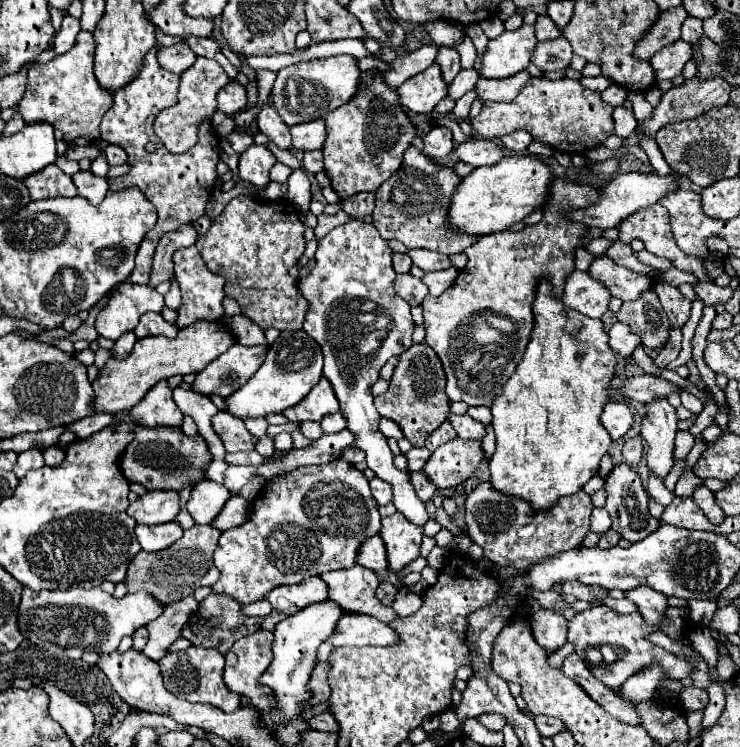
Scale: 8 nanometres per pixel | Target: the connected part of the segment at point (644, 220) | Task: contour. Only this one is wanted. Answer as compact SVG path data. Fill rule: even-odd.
M654 204L654 206L642 208L634 212L632 218L626 218L626 222L622 222L618 228L620 228L622 242L630 244L632 238L640 238L646 244L648 252L656 254L658 258L670 260L674 268L690 272L698 280L710 280L702 260L694 256L686 256L682 254L682 250L678 250L664 206Z

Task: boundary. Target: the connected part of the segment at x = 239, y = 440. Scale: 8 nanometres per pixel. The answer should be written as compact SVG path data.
M218 412L212 418L212 428L224 442L226 452L252 450L256 446L256 438L246 430L244 422L228 412Z

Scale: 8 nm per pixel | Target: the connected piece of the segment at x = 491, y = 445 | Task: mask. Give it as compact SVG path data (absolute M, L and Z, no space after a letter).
M486 424L486 436L482 438L482 446L484 446L484 452L486 452L484 458L490 458L494 454L494 448L496 448L496 436L494 436L494 430L492 430L492 424Z

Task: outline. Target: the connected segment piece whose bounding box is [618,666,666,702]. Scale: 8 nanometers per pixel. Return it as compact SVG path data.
M650 666L650 670L642 670L642 674L634 674L630 680L626 680L618 688L618 694L622 694L622 698L628 698L632 702L652 700L654 690L662 678L666 678L662 670L658 670L658 666Z

